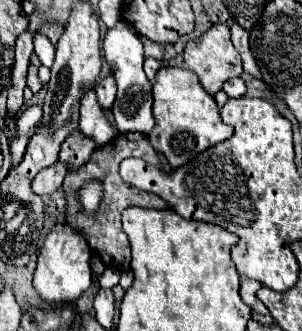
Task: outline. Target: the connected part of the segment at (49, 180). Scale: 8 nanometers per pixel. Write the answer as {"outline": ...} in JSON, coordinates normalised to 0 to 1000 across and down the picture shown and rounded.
{"outline":[[[185,489],[185,502],[166,502],[166,508],[146,508],[139,520],[126,520],[126,532],[106,544],[106,574],[126,592],[166,592],[205,568],[212,532],[219,532],[219,502]]]}

